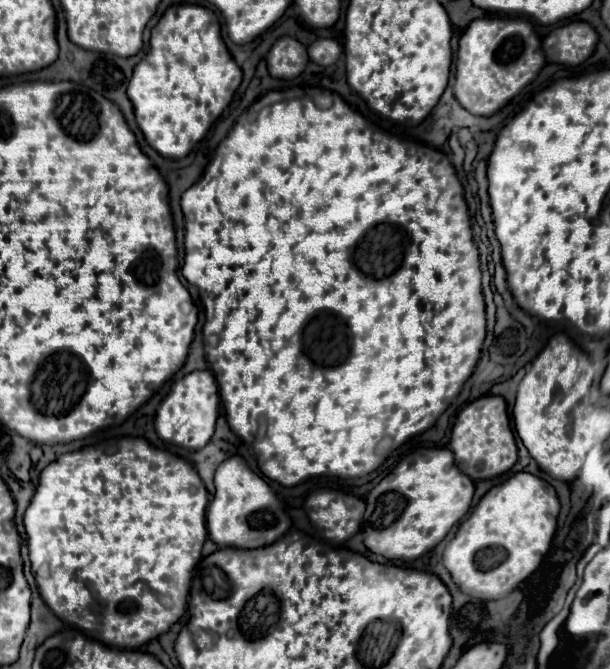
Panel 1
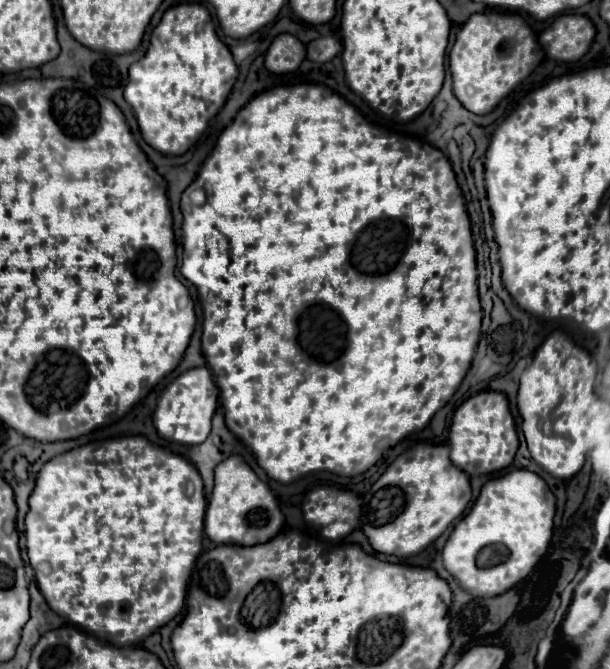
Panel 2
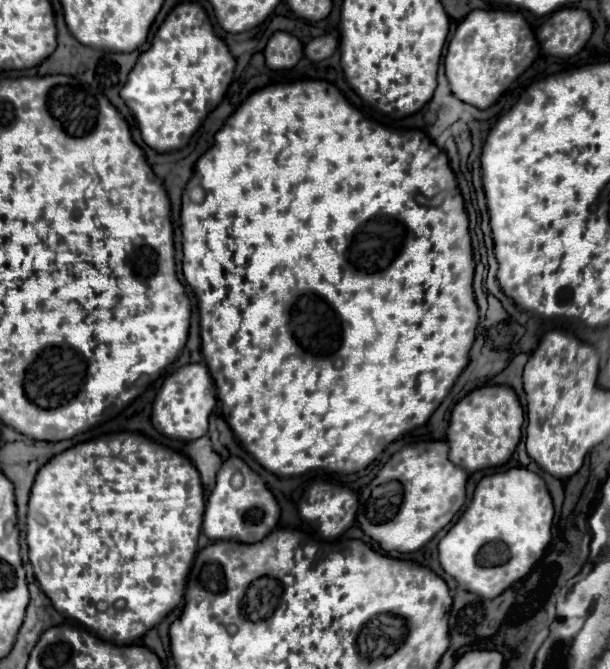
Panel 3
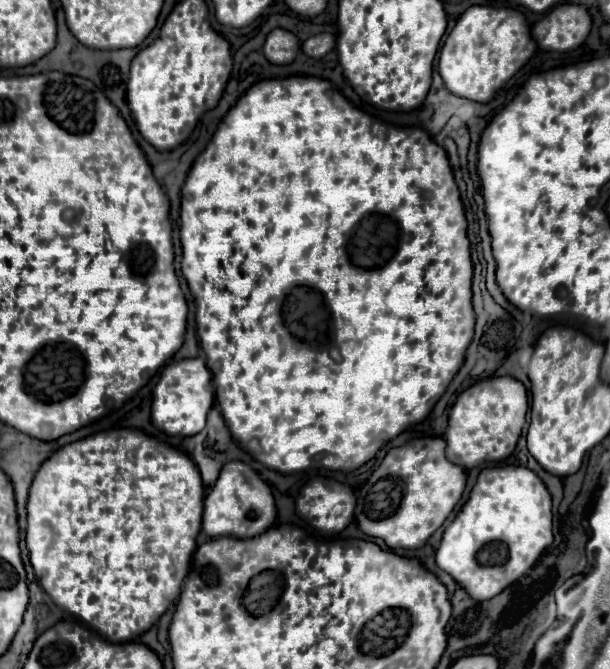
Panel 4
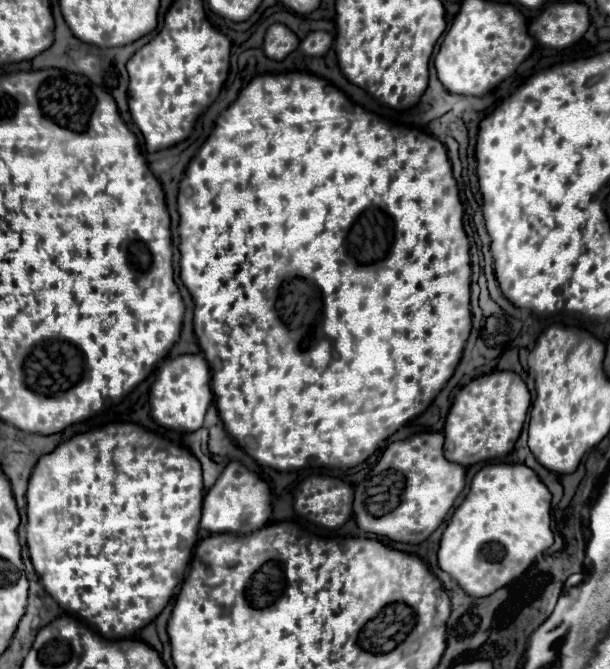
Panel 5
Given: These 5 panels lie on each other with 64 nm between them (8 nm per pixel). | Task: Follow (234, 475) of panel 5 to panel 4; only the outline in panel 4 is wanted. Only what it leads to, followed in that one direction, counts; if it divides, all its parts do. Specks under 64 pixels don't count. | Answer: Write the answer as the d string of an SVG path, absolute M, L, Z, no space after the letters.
M232 460L228 462L214 488L204 500L204 518L202 530L210 538L218 536L234 536L234 538L254 538L266 532L276 520L276 504L270 492L270 486L244 462Z

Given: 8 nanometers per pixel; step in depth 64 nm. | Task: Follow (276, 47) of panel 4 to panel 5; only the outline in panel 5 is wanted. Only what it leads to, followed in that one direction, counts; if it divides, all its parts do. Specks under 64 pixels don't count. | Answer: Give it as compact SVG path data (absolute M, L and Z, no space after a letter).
M272 24L268 28L264 38L264 54L270 60L282 62L296 48L298 48L298 38L290 28L286 28L284 24Z

